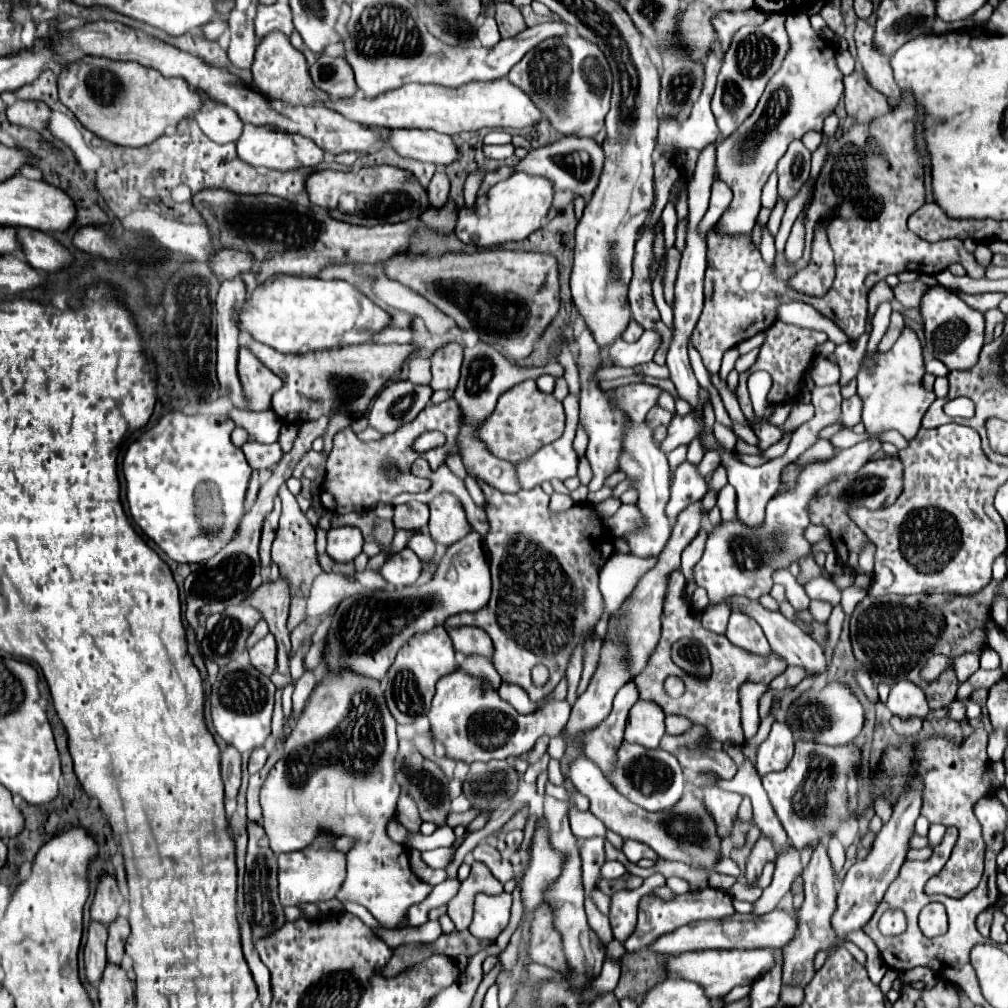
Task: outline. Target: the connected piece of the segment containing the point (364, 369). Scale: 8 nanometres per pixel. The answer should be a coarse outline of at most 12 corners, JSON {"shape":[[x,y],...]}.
{"shape":[[250,340],[284,424],[362,418],[418,346],[306,356]]}

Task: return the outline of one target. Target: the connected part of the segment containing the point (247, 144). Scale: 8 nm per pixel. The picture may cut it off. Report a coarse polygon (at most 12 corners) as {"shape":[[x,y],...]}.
{"shape":[[244,124],[236,150],[246,164],[314,168],[324,150],[300,134]]}

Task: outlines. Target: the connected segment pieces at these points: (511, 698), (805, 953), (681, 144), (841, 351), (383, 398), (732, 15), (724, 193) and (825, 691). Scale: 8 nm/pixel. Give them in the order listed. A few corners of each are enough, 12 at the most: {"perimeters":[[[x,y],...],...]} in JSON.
{"perimeters":[[[502,682],[498,692],[520,714],[532,714],[546,702],[532,702],[520,686]],[[816,844],[804,868],[798,934],[782,950],[782,984],[806,986],[834,944],[836,874]],[[722,60],[704,62],[706,82],[686,120],[664,116],[654,160],[708,146],[720,136],[710,100]],[[868,332],[836,346],[840,386],[856,378],[866,354]],[[386,386],[368,422],[384,436],[426,408],[430,386]],[[762,10],[718,12],[712,18],[724,46],[744,24],[763,24]],[[712,182],[710,208],[698,226],[702,234],[716,226],[732,192],[724,182]],[[848,686],[808,690],[788,708],[796,738],[828,746],[860,734]]]}

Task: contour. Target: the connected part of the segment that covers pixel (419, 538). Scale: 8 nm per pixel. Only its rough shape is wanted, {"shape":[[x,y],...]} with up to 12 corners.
{"shape":[[416,530],[408,548],[424,562],[434,558],[436,544],[426,530]]}

